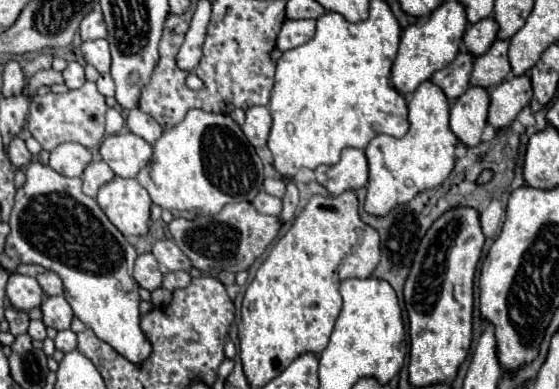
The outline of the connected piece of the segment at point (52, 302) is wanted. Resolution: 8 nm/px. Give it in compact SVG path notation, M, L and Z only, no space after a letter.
M47 297L41 309L43 309L43 323L47 327L55 327L57 331L71 327L71 321L75 315L65 297Z

